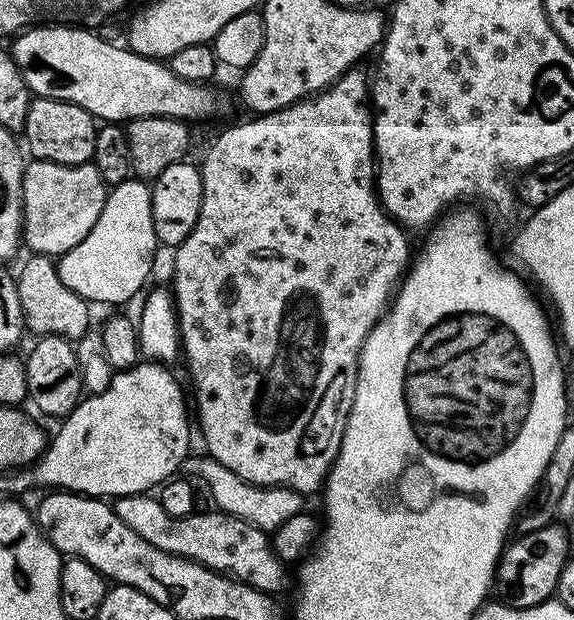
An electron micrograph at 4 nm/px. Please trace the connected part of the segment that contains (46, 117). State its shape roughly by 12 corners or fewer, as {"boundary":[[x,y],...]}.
{"boundary":[[30,102],[23,143],[33,159],[92,160],[98,126],[87,109]]}

